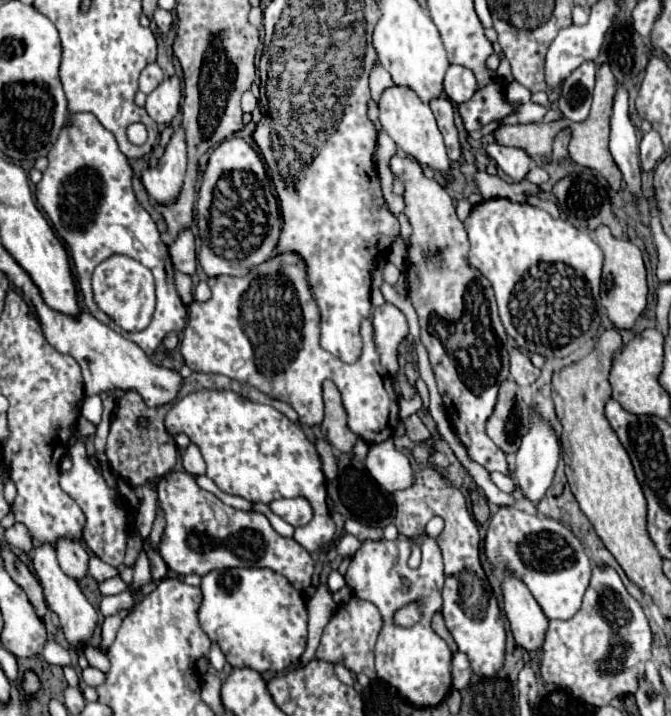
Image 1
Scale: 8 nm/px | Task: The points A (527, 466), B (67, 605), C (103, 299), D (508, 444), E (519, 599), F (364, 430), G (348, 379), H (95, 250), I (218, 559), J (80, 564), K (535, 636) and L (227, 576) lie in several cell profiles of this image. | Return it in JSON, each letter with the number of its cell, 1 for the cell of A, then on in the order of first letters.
{"A":1,"B":2,"C":3,"D":4,"E":5,"F":6,"G":6,"H":7,"I":8,"J":9,"K":5,"L":10}

